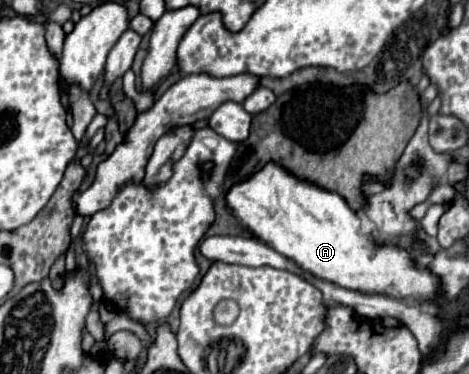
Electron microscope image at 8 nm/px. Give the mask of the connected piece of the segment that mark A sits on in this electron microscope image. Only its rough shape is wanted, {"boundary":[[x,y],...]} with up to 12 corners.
{"boundary":[[268,163],[230,213],[304,271],[432,301],[438,277],[374,245],[338,193]]}

